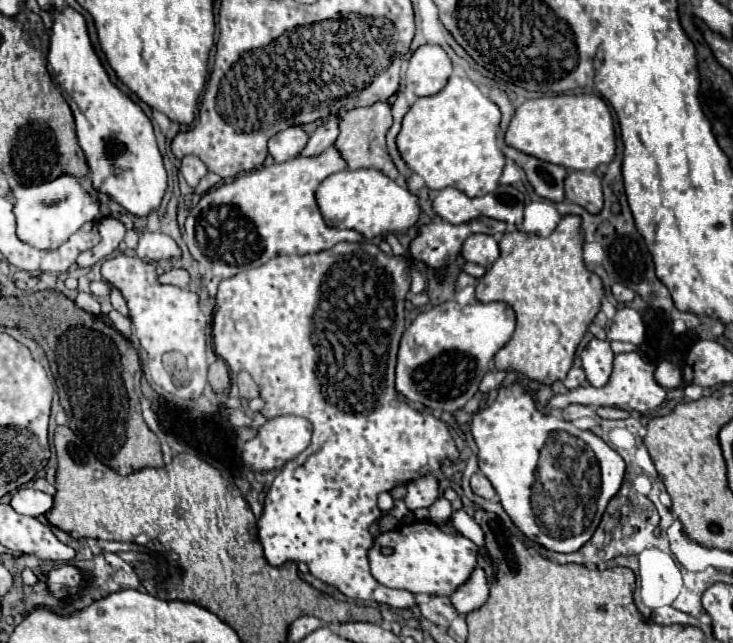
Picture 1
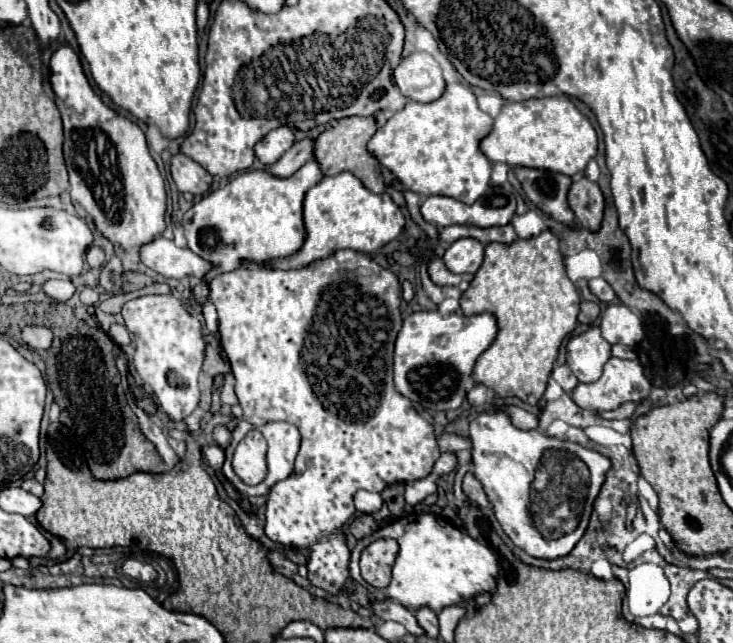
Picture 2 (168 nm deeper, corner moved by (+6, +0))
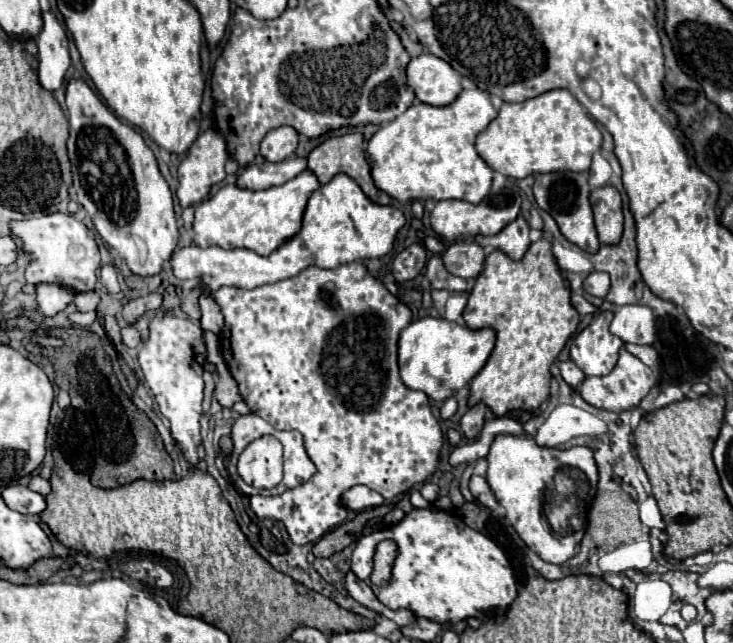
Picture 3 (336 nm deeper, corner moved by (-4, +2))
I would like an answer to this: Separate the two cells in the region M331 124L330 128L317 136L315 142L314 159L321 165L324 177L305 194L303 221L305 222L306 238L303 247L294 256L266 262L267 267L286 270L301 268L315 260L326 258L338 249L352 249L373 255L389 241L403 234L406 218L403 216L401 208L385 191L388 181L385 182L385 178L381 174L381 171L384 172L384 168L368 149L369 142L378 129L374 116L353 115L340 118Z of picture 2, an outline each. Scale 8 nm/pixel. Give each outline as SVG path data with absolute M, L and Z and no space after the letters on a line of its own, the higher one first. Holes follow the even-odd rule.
M353 115L340 118L331 124L330 128L317 136L315 142L314 159L321 165L324 176L335 176L340 172L349 171L360 178L368 190L375 192L375 194L382 194L388 184L381 174L381 171L384 172L384 168L368 149L369 142L378 129L374 116Z
M352 172L324 176L305 194L303 221L306 238L303 247L294 256L269 261L266 265L286 270L301 268L315 260L326 258L338 249L352 249L373 255L389 241L403 234L406 225L403 215L401 208L386 191L375 194Z

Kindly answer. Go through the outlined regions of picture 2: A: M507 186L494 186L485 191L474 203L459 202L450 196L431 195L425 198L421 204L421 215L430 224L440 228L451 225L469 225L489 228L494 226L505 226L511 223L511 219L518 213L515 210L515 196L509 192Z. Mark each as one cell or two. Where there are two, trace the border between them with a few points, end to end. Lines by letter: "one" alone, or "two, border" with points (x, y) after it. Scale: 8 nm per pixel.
A: one

